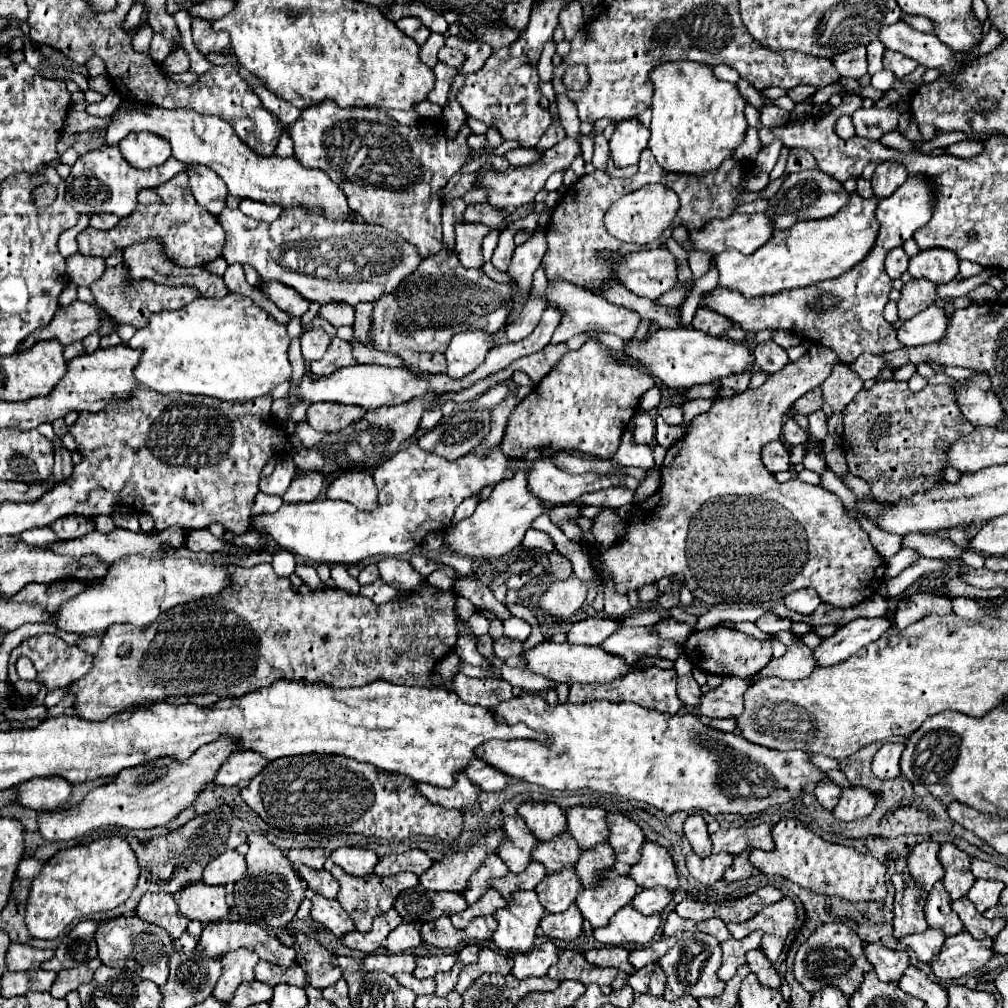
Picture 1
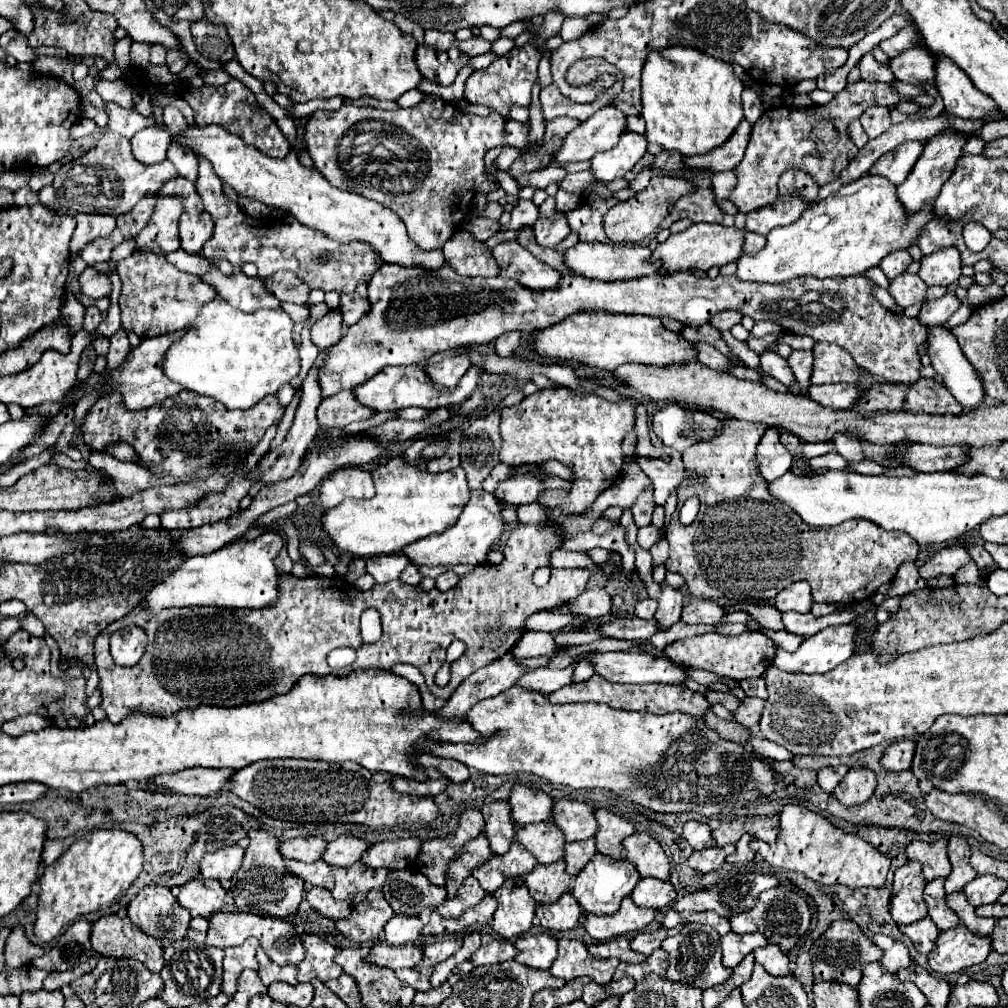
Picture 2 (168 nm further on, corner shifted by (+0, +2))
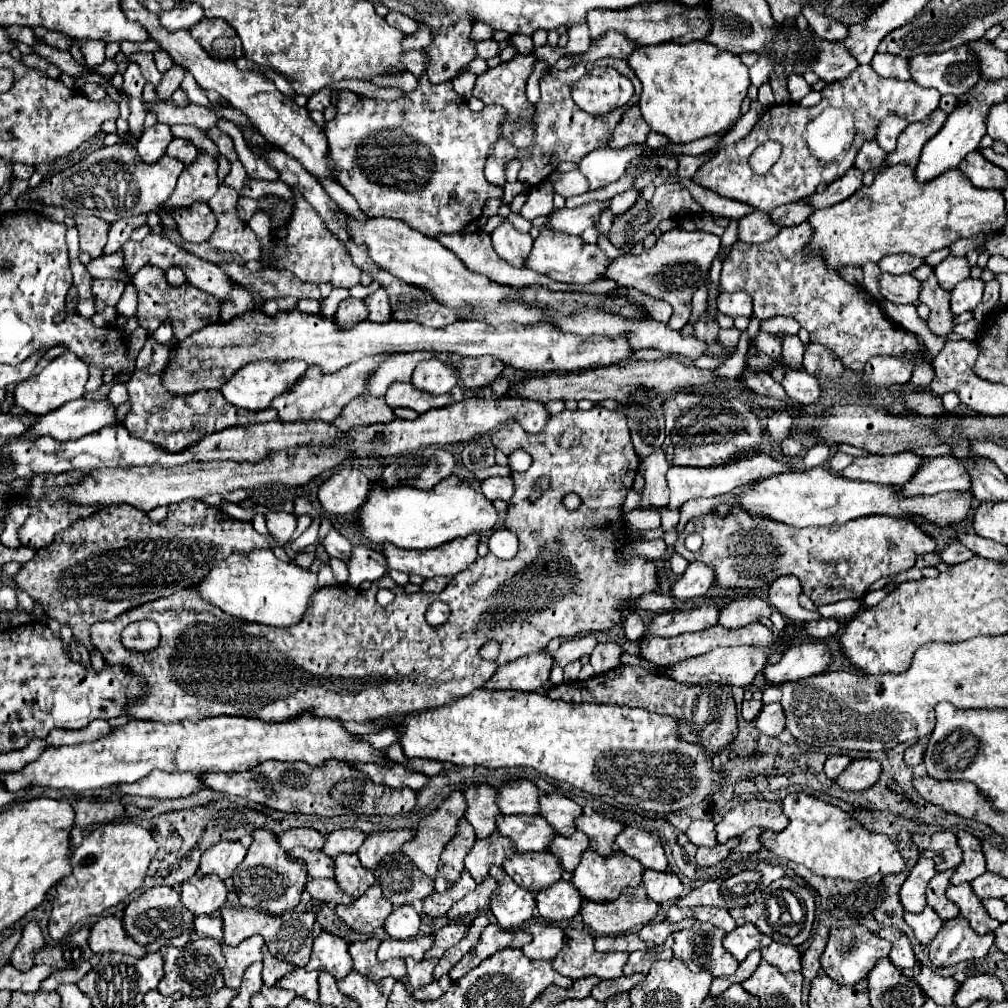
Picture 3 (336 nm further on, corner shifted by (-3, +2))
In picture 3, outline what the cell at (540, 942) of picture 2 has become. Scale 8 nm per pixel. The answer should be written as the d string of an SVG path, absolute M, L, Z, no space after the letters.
M529 923L527 929L533 935L531 943L523 945L523 953L529 959L555 959L563 947L563 929L557 925L541 925Z

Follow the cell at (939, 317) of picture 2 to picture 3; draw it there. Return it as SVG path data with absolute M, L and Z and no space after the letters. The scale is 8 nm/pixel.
M965 279L951 291L951 311L953 315L961 315L965 311L973 311L983 297L985 283L981 279Z

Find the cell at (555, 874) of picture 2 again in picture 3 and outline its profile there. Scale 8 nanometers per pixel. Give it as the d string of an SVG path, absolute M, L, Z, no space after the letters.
M549 851L513 853L509 861L503 861L503 869L517 885L533 893L553 885L563 875L563 867L559 867L559 861Z

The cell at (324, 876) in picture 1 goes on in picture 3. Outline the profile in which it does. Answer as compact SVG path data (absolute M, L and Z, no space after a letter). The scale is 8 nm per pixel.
M295 847L289 851L293 859L301 859L311 877L327 877L333 879L333 859L327 857L323 851L309 851L303 847Z

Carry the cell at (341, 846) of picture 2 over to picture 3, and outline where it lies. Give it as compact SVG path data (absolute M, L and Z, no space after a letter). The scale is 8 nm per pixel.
M339 829L327 835L323 845L323 853L329 857L337 857L339 853L355 853L365 841L365 833L361 829Z

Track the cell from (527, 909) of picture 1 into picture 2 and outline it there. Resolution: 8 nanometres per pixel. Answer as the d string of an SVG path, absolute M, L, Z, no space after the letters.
M506 879L500 889L492 893L498 909L492 919L492 929L502 939L516 939L530 931L536 913L536 901L520 879Z

